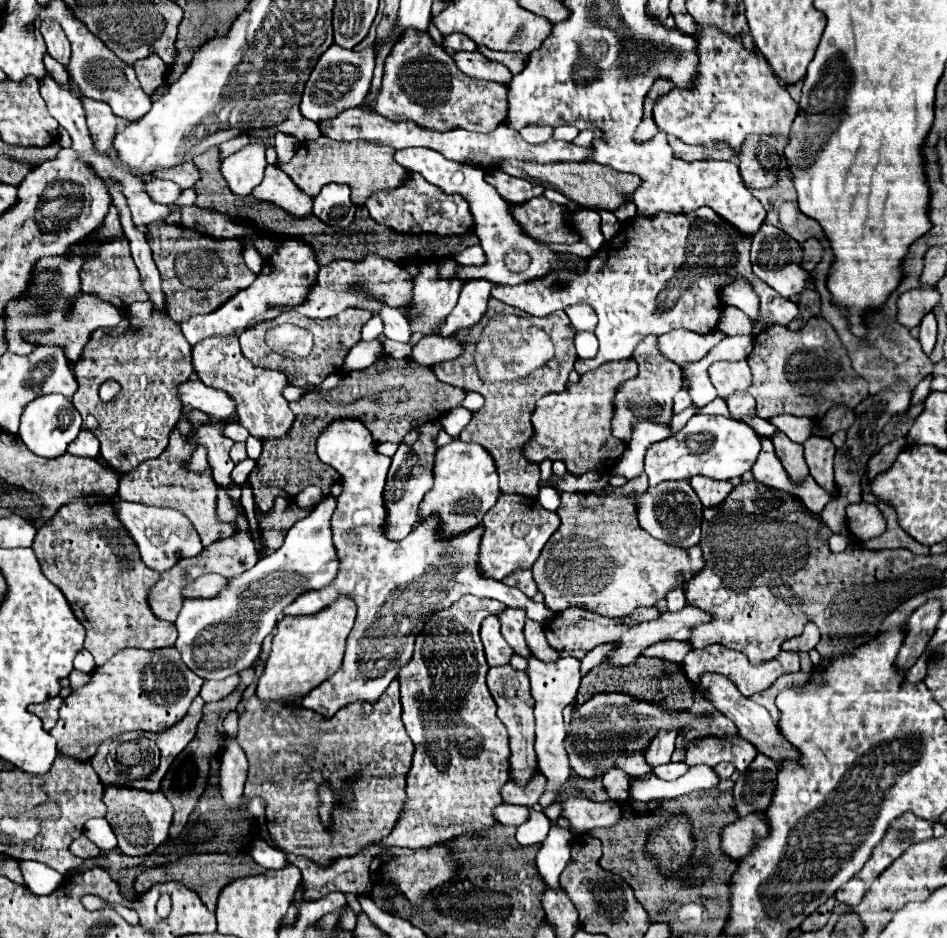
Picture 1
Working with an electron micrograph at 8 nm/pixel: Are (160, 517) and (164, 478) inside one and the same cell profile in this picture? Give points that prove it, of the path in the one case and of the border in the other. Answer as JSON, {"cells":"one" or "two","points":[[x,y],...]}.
{"cells":"two","points":[[123,500],[156,508],[177,510],[185,514],[188,520],[191,520],[197,533]]}

